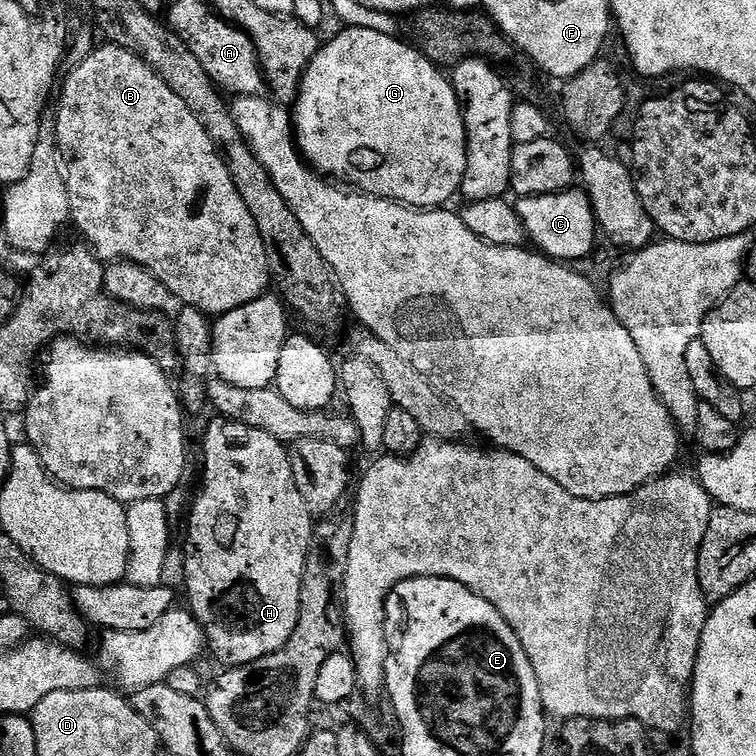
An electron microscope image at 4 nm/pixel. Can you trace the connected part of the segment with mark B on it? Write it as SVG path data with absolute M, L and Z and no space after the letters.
M107 42L93 47L87 56L79 61L80 65L69 74L63 77L64 89L60 92L60 101L56 104L56 124L54 123L54 135L56 137L56 148L60 152L60 163L64 170L64 181L66 182L66 190L68 191L68 210L70 213L71 223L76 223L76 228L81 232L83 243L95 253L97 260L101 262L115 262L117 260L128 260L131 264L137 264L144 268L150 274L162 282L162 286L166 286L169 297L176 296L181 301L181 305L196 308L199 312L204 313L209 318L224 316L230 310L238 310L238 306L246 306L246 302L254 302L258 297L265 295L270 288L270 277L268 275L268 259L266 258L266 246L262 246L262 238L258 234L258 226L254 226L254 218L250 218L250 210L246 210L246 202L242 202L242 194L238 194L238 190L234 186L234 178L230 178L230 170L226 170L224 160L216 152L214 142L210 142L210 134L206 134L206 130L202 130L202 122L198 122L198 118L194 118L194 114L190 110L190 106L186 106L186 102L182 102L182 98L178 98L178 94L174 94L174 90L170 90L170 86L166 86L166 82L162 82L162 78L156 75L155 70L146 62L142 62L142 58L138 58L130 50L119 48L116 44Z

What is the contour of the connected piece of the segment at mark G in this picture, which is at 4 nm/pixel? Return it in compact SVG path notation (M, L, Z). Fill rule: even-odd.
M347 26L341 27L339 30L341 32L333 40L325 39L321 43L320 49L314 54L300 83L300 94L294 101L294 135L300 155L321 176L331 178L336 182L343 182L370 196L379 196L381 200L395 200L397 204L406 204L410 208L425 210L436 210L447 205L444 203L452 195L455 197L460 191L460 183L466 174L466 154L468 153L464 111L460 108L460 99L456 96L451 79L437 65L430 63L420 53L419 48L408 42L403 44L396 36L387 36L378 30Z

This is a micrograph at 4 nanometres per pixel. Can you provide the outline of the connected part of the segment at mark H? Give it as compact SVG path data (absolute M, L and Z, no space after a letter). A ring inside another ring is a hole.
M216 418L216 421L204 432L204 485L192 504L192 513L188 516L188 549L184 552L184 588L188 591L187 607L192 613L200 629L204 631L206 648L221 665L228 668L241 668L243 664L253 664L263 656L274 654L290 642L290 634L294 634L294 626L298 626L300 613L300 591L304 581L304 563L308 557L308 543L312 537L314 517L309 512L306 502L302 502L302 494L298 494L298 486L294 482L294 470L290 470L288 449L278 438L266 434L266 430L247 428L233 420Z

